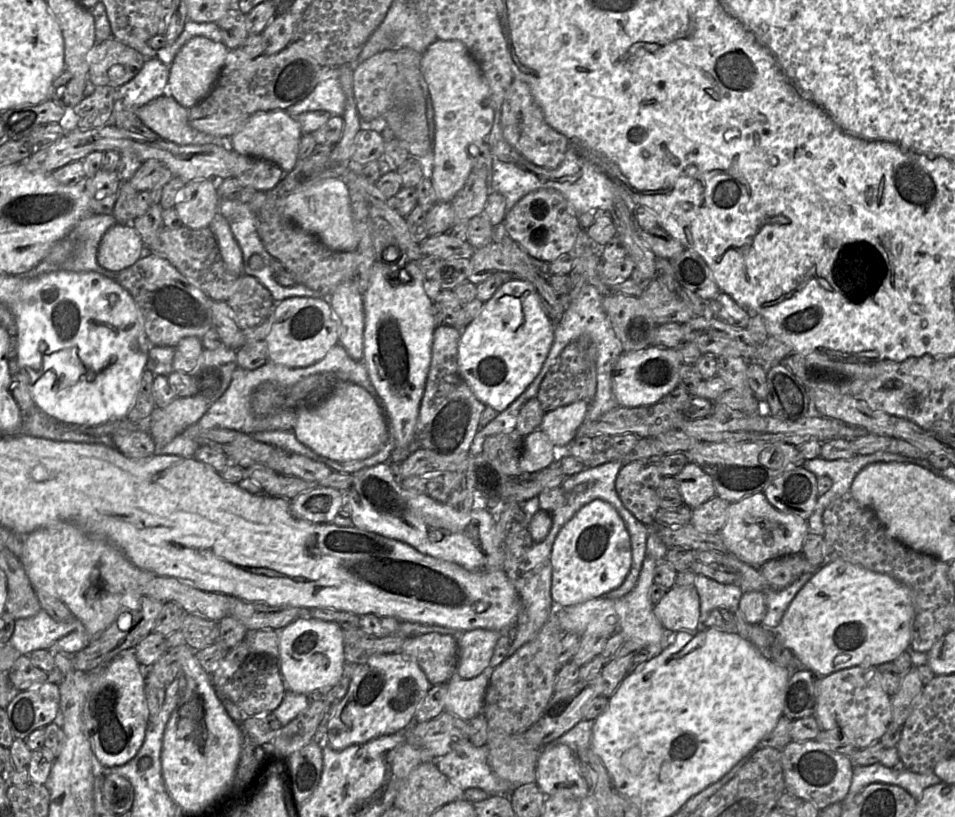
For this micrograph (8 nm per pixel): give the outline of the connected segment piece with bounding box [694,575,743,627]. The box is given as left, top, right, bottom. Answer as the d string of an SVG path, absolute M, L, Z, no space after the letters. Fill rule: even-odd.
M696 575L694 588L700 598L700 627L715 608L736 611L743 594L738 584L722 584L704 575Z

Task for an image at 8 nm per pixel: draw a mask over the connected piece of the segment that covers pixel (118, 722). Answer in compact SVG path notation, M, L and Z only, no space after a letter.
M127 649L103 668L95 668L89 672L93 673L93 681L86 696L83 721L92 753L103 767L124 765L140 750L149 725L149 710L145 694L145 668L138 662L134 649Z

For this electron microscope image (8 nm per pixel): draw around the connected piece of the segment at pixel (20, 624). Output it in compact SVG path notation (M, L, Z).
M41 609L34 616L15 620L8 643L21 654L29 654L35 650L49 649L57 640L78 629L83 629L83 625L77 618L59 622Z

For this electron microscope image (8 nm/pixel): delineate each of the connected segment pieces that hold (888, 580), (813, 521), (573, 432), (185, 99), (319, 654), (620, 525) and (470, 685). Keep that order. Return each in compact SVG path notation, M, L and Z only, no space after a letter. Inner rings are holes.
M844 560L824 563L799 590L776 632L781 643L816 677L853 666L893 662L911 647L915 610L908 590L892 577Z
M876 452L870 455L854 455L849 459L827 461L821 457L805 460L803 467L816 477L828 476L832 486L823 496L818 497L814 511L808 519L810 532L823 536L823 513L826 507L850 491L856 475L867 465L876 462L901 462L921 466L933 472L933 466L927 459L916 459L899 454Z
M584 400L546 412L539 429L543 431L558 450L564 450L577 436L588 410Z
M201 36L192 37L180 48L169 67L167 94L187 109L199 103L215 85L228 51L223 42Z
M302 617L279 631L279 668L286 690L305 695L314 690L329 690L341 678L344 664L343 629L337 622Z
M595 499L583 507L558 532L551 552L551 597L556 607L573 606L605 596L626 579L632 563L630 535L616 509Z
M483 672L472 679L453 676L447 682L445 711L468 721L483 713L484 697L489 685L489 673Z

